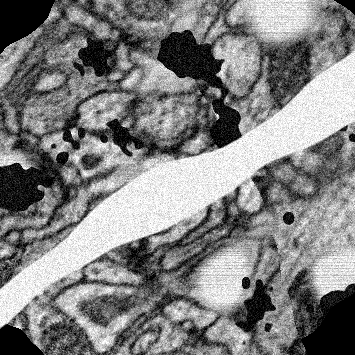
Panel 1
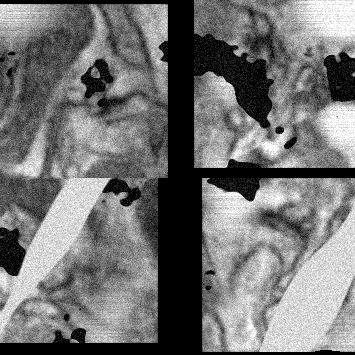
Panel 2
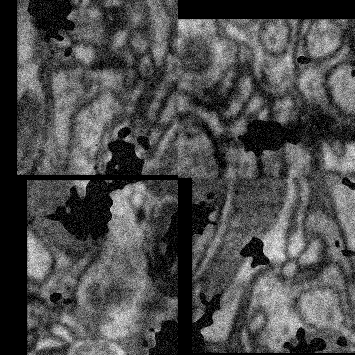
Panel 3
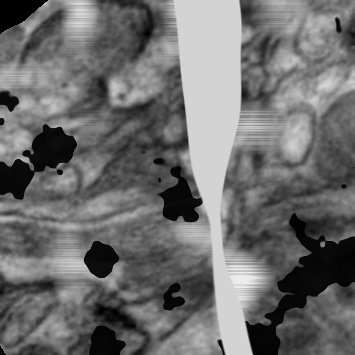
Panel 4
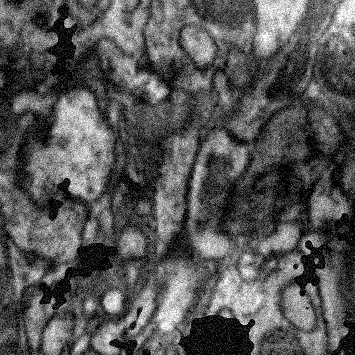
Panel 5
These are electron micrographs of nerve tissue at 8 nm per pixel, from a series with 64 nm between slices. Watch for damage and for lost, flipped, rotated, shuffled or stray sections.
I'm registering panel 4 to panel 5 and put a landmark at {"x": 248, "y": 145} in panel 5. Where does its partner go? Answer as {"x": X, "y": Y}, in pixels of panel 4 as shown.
{"x": 231, "y": 235}

